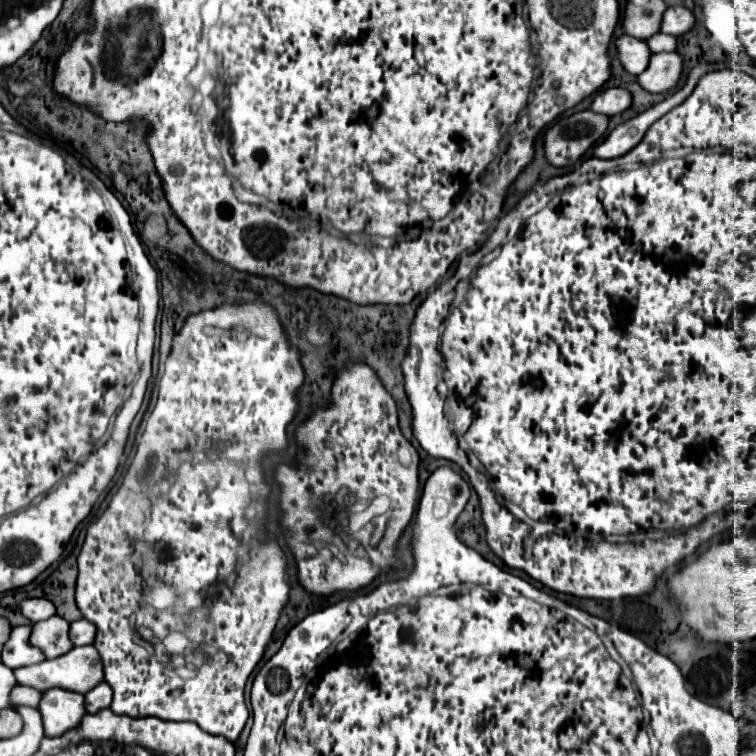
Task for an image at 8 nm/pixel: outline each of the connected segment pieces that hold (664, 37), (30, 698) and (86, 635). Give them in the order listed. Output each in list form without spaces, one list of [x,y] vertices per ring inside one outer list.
[[[656,32],[654,36],[650,36],[646,40],[650,52],[674,52],[676,48],[676,38],[674,36],[668,36],[668,34],[662,34],[662,32]]]
[[[14,686],[10,692],[10,706],[18,708],[18,706],[34,706],[40,700],[40,692],[28,686]]]
[[[76,620],[70,624],[70,640],[74,646],[92,644],[96,636],[96,626],[88,620]]]

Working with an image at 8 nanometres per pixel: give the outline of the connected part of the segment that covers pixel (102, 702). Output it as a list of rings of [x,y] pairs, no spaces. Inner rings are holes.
[[[100,682],[90,692],[86,692],[84,698],[86,698],[86,712],[96,714],[98,710],[110,706],[110,702],[112,702],[112,688],[106,682]]]

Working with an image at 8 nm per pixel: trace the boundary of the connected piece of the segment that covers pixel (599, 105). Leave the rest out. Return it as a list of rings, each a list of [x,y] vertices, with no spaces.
[[[606,88],[594,96],[590,110],[598,114],[614,116],[624,112],[630,106],[630,102],[632,102],[632,96],[630,92],[626,92],[626,88]]]

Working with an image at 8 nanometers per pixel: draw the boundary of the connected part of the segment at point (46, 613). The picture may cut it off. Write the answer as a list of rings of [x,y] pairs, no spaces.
[[[26,598],[20,602],[20,612],[34,624],[56,614],[56,608],[46,598]]]

